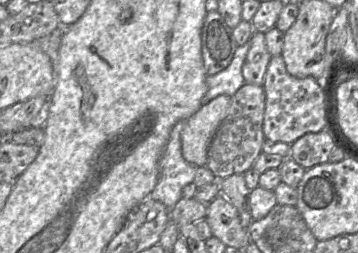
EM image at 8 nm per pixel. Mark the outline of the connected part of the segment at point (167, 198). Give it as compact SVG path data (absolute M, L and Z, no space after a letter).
M186 121L177 122L159 161L159 178L149 199L171 209L182 198L184 186L193 182L198 167L186 162L181 152L181 132Z

